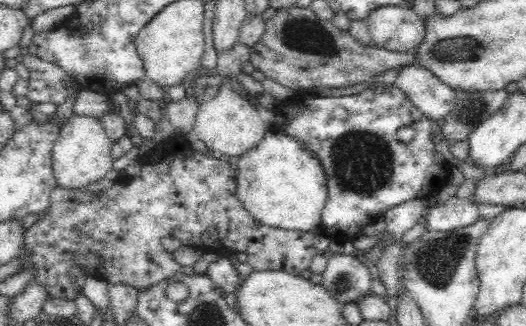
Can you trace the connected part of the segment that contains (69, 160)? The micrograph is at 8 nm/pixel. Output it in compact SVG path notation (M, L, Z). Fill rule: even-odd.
M73 115L62 122L61 129L52 148L53 173L60 188L82 190L88 184L102 180L113 166L110 137L102 123L93 116Z

